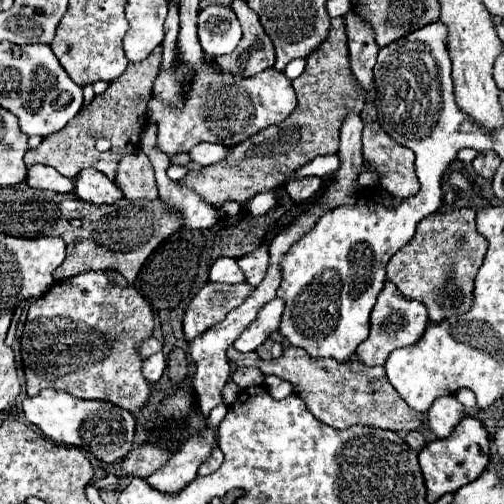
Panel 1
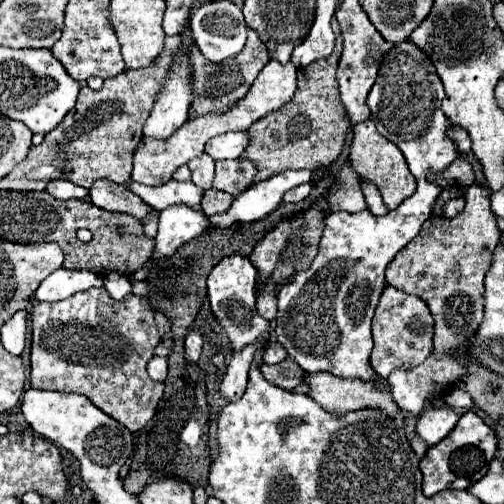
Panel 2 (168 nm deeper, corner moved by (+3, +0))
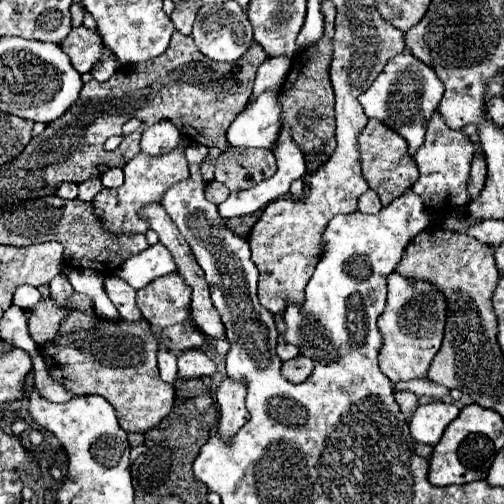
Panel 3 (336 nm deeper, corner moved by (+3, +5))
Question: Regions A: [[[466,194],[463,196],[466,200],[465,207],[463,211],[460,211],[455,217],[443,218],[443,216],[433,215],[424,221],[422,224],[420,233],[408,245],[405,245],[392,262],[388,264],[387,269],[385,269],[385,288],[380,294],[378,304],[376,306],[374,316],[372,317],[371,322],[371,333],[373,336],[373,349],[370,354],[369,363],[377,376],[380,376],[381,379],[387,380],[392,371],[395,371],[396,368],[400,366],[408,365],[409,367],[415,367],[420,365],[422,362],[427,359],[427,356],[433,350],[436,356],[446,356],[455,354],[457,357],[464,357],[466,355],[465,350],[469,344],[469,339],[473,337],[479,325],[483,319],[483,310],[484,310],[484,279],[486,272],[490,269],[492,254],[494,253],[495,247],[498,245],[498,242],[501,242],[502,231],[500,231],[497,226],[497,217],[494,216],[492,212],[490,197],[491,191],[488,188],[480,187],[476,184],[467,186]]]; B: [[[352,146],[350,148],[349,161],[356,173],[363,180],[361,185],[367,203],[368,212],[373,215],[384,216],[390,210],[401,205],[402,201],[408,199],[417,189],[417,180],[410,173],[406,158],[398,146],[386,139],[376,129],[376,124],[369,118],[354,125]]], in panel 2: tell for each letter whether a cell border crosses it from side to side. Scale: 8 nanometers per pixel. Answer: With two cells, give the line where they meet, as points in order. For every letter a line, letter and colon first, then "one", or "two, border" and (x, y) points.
A: two, border (386, 285), (389, 284), (408, 294), (414, 294), (425, 304), (433, 320), (433, 349)
B: two, border (363, 180), (369, 180), (377, 188), (381, 199), (391, 209)

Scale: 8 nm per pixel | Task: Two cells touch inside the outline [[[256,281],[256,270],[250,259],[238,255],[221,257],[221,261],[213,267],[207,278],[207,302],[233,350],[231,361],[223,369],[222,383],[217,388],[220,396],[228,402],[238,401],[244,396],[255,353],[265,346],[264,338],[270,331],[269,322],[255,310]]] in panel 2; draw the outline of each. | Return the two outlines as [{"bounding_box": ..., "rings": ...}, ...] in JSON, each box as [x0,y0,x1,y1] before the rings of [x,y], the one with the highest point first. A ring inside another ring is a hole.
[{"bounding_box":[207,255,269,351],"rings":[[[238,255],[221,257],[221,261],[213,267],[207,278],[207,302],[233,351],[269,335],[269,322],[255,310],[256,281],[256,270],[250,259]]]},{"bounding_box":[217,338,266,402],"rings":[[[257,338],[253,343],[248,343],[243,345],[241,349],[232,351],[232,359],[228,366],[224,367],[224,377],[217,388],[222,398],[224,397],[228,402],[235,402],[244,396],[255,353],[265,344],[266,339]]]}]

